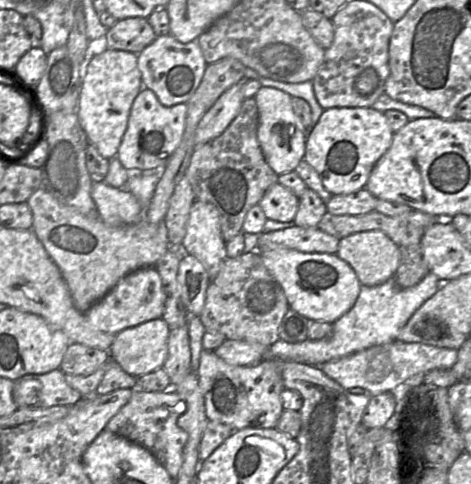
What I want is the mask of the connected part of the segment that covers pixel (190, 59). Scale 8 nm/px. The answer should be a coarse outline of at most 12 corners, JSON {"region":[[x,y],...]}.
{"region":[[157,36],[138,54],[143,87],[187,103],[207,66],[197,41]]}

